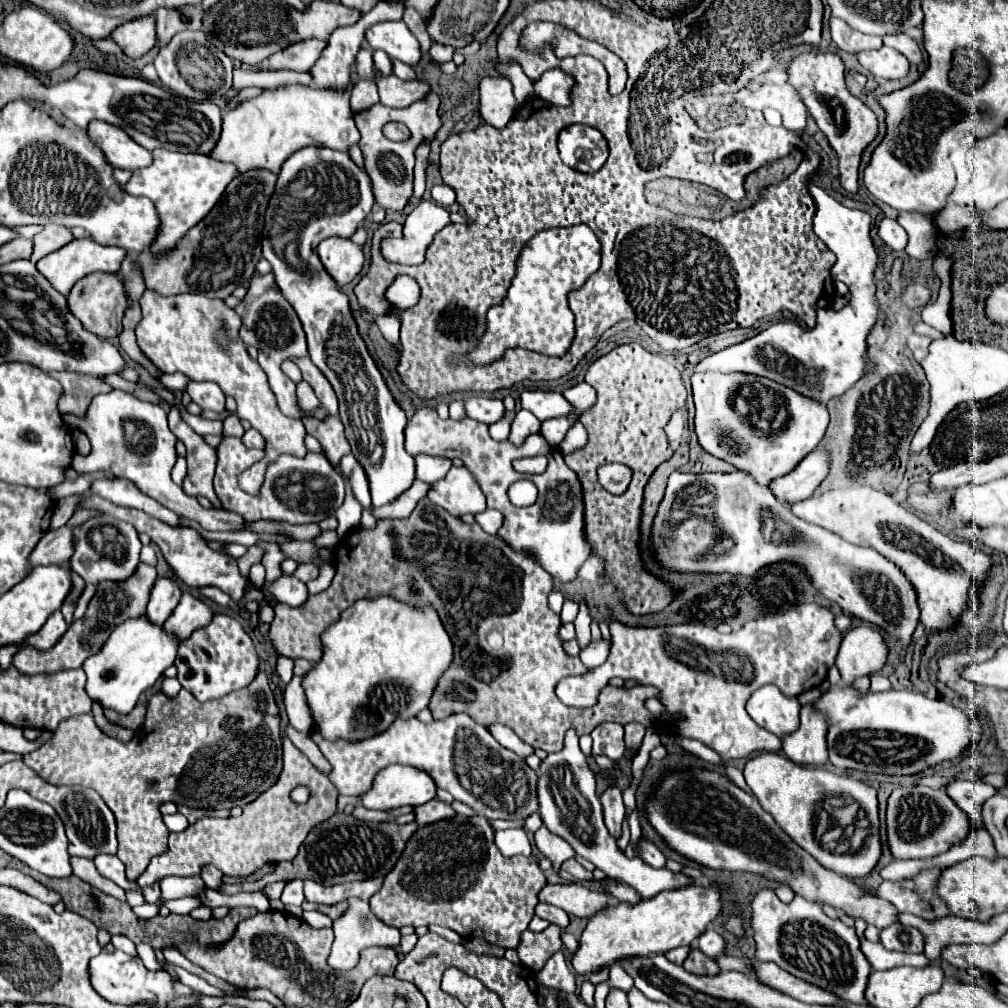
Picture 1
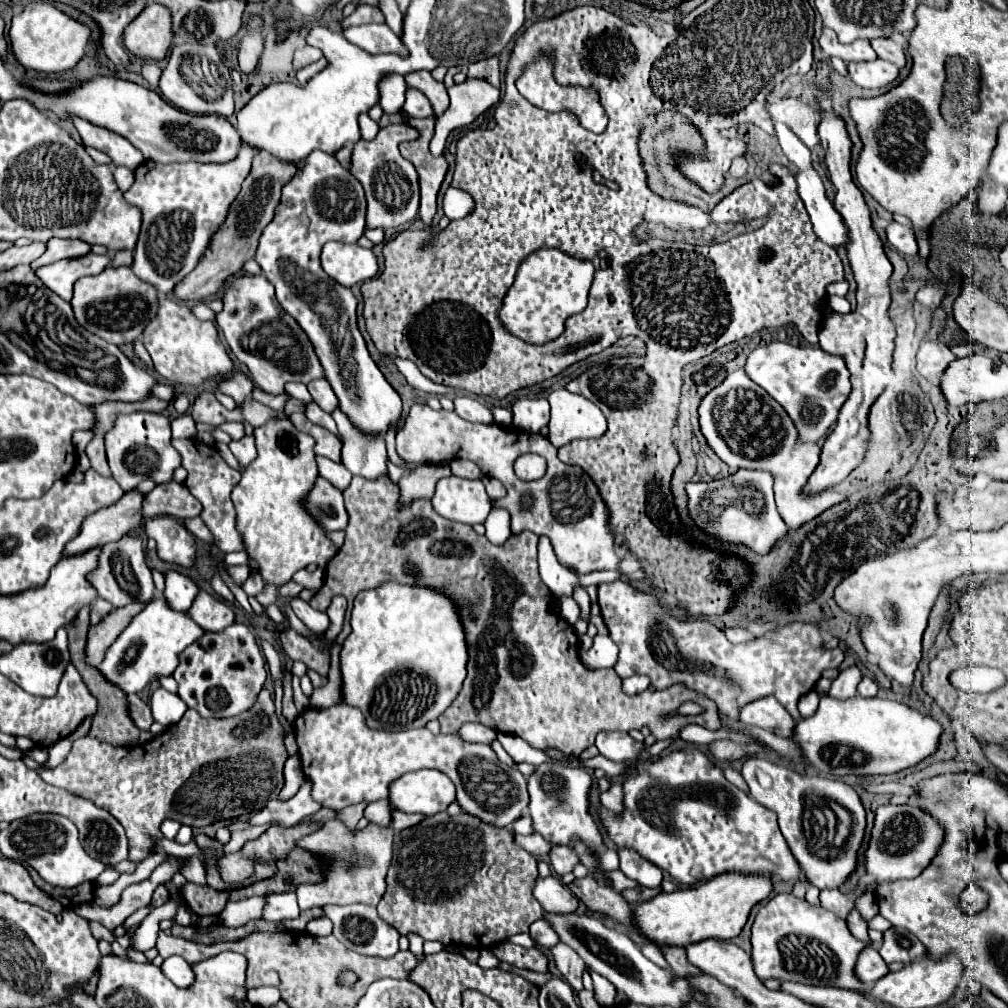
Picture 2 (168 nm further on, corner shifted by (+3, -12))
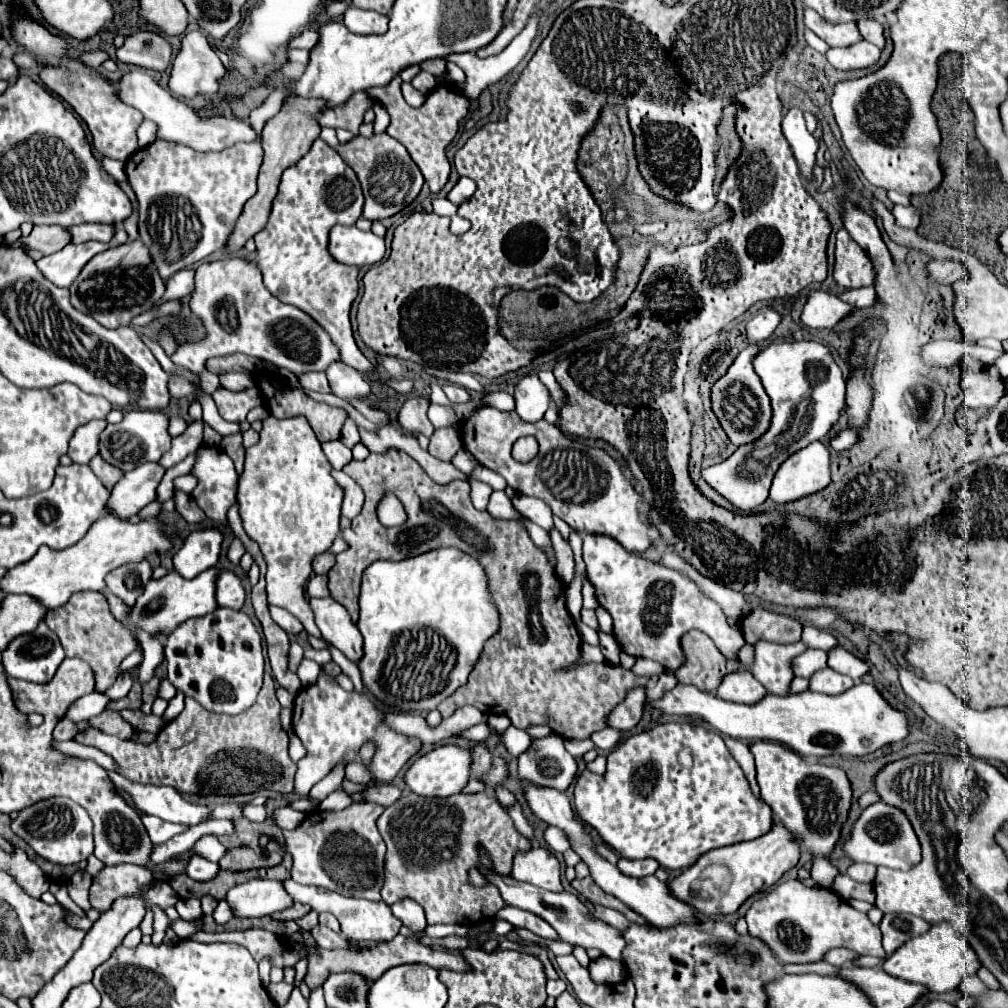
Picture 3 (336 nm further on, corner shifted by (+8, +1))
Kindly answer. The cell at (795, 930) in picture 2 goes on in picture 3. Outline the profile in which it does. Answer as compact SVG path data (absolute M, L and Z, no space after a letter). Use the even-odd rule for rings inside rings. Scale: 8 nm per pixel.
M796 879L780 883L778 887L770 889L762 899L754 901L746 913L746 921L748 921L748 933L754 937L760 937L764 943L768 943L770 949L774 951L774 955L778 959L782 959L784 963L820 961L824 957L824 953L834 947L846 947L846 949L858 951L861 955L881 957L883 961L887 958L886 952L882 949L882 943L880 943L882 941L880 929L878 929L878 925L874 925L868 919L866 913L860 913L854 907L846 905L846 901L830 889L806 887L804 883L800 883Z

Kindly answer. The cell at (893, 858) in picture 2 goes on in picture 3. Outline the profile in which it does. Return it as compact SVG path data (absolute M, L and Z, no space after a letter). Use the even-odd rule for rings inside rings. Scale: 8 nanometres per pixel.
M882 801L866 807L858 821L854 823L848 839L842 843L842 851L848 859L852 861L862 861L862 863L872 863L872 865L884 865L890 869L912 869L914 865L920 863L920 843L918 837L906 819L906 815Z

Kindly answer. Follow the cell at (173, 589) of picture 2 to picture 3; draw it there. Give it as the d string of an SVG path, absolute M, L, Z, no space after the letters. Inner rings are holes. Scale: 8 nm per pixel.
M198 527L192 531L184 547L174 555L174 569L186 577L192 579L204 569L210 569L218 563L220 549L222 549L224 533L216 527Z

